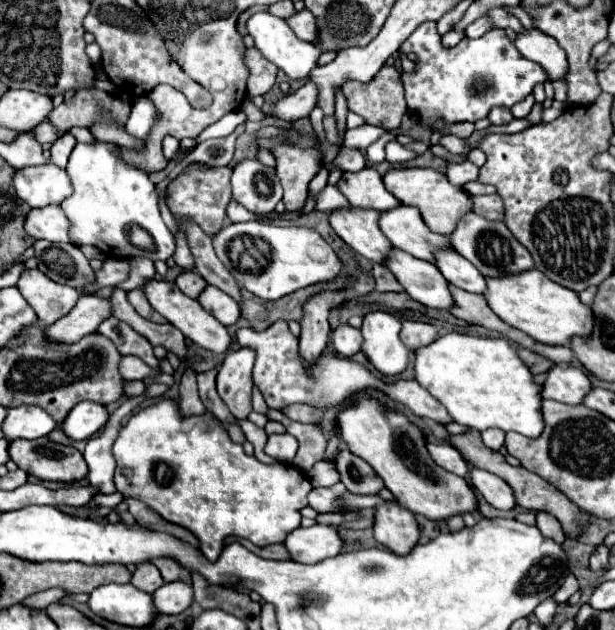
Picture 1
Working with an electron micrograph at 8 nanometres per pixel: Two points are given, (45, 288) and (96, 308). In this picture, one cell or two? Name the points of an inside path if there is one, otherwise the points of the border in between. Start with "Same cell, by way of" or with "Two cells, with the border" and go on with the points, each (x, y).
Two cells, with the border (44, 326), (51, 325), (57, 319), (67, 315), (77, 304), (80, 296)

